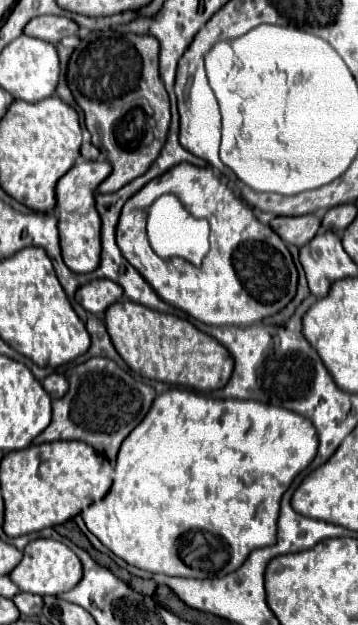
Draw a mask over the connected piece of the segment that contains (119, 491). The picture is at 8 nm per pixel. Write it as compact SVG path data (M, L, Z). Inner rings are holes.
M169 389L163 395L159 395L147 413L147 419L131 431L131 435L123 441L123 447L119 451L119 465L115 463L115 477L113 487L107 493L105 499L95 501L89 509L83 509L83 519L87 529L117 557L125 559L129 565L135 565L139 569L151 571L151 573L163 573L163 575L175 575L175 577L195 577L195 579L211 579L211 577L223 577L231 571L239 569L247 555L253 549L259 547L271 547L277 543L277 519L279 519L279 503L283 493L289 489L293 479L311 465L319 449L319 439L313 423L309 419L303 419L303 415L297 415L289 409L277 407L277 405L265 405L261 401L237 401L237 399L213 399L201 393L195 393L191 389Z

